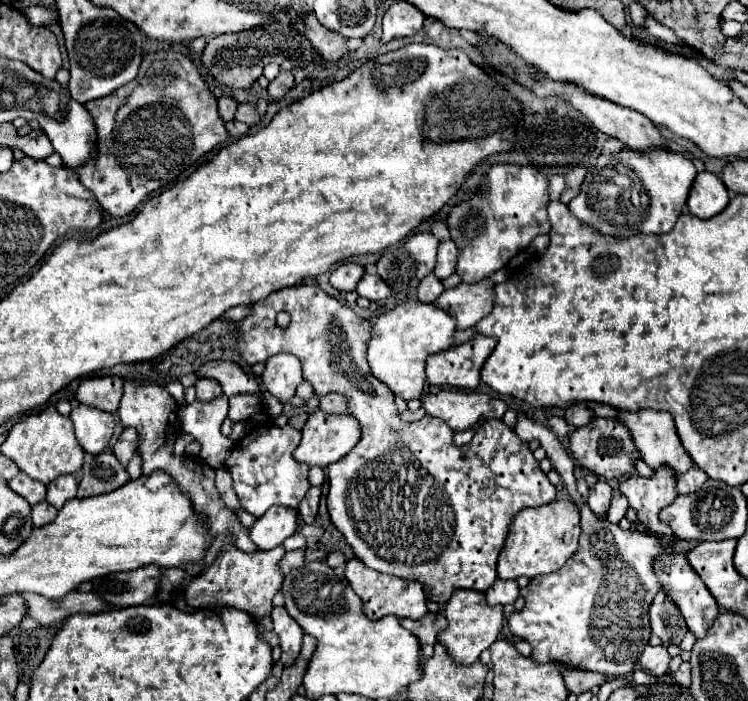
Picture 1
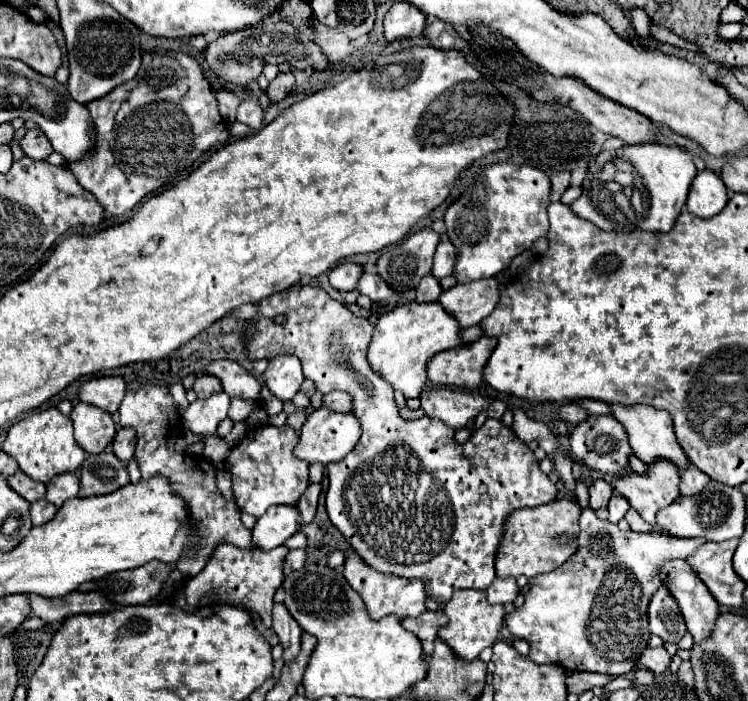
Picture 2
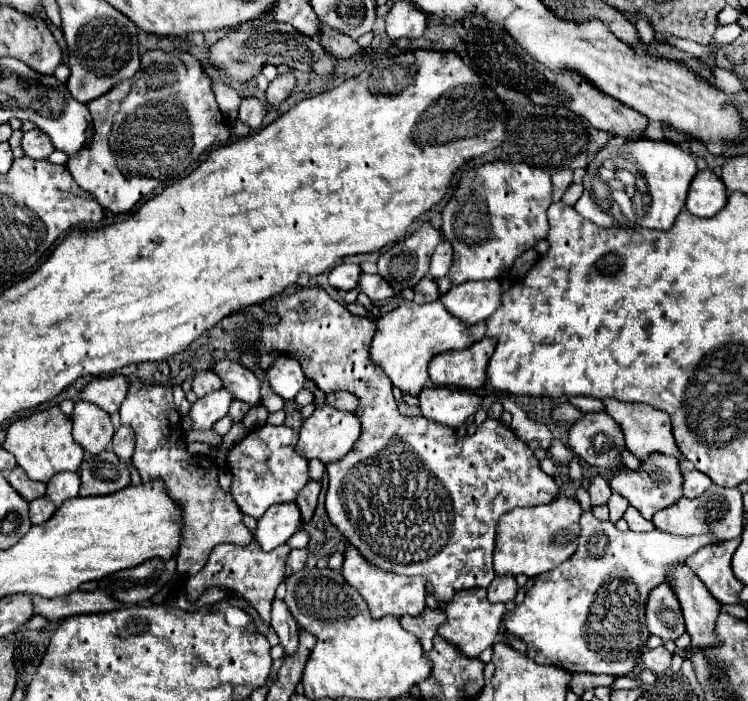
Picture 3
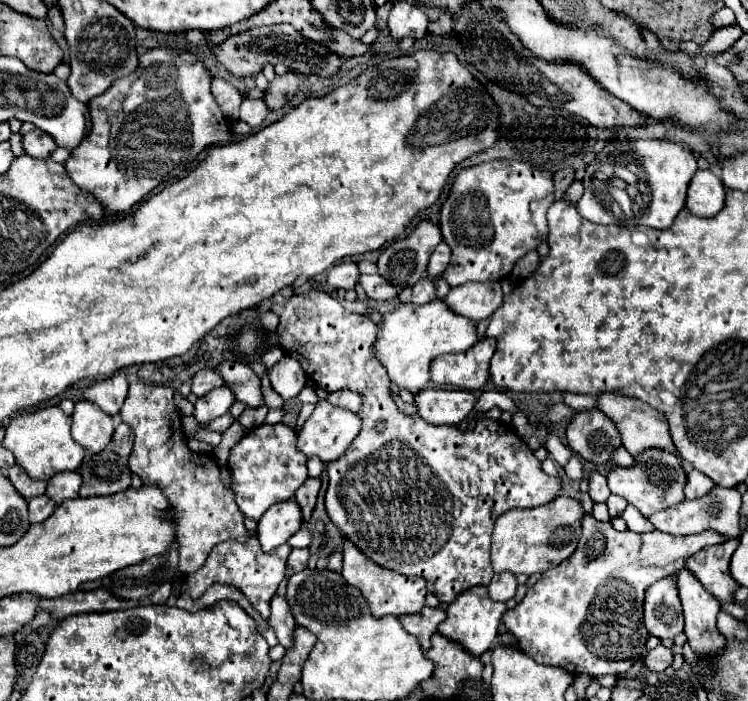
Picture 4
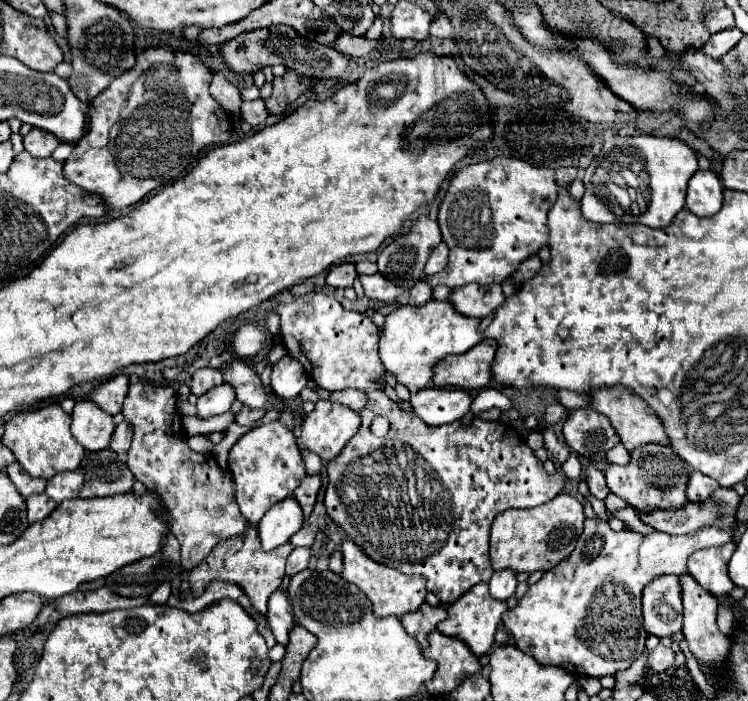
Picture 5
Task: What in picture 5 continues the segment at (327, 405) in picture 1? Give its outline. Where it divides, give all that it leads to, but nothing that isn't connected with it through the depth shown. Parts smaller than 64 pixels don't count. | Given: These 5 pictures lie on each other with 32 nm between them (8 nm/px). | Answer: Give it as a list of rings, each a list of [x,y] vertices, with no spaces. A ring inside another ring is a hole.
[[[340,390],[340,392],[330,394],[330,402],[344,404],[350,410],[360,412],[364,408],[364,404],[366,404],[366,398],[364,398],[364,392],[360,392],[360,390]]]

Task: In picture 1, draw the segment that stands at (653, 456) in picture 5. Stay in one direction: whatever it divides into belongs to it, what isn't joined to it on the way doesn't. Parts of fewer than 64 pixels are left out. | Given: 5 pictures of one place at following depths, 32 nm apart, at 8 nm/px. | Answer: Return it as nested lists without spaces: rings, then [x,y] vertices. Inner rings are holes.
[[[660,468],[654,472],[654,478],[632,476],[620,484],[622,494],[628,498],[630,506],[638,514],[638,524],[642,524],[646,534],[658,536],[660,540],[672,544],[674,532],[660,520],[660,510],[672,504],[678,496],[676,478],[668,468]]]

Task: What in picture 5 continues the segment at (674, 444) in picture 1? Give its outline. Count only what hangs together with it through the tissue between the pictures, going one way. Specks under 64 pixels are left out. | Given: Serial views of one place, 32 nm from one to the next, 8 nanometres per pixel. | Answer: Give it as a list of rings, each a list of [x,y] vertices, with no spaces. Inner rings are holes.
[[[616,386],[616,388],[602,388],[600,392],[592,392],[592,406],[612,422],[614,430],[618,432],[618,436],[628,452],[632,452],[640,446],[652,444],[652,442],[660,444],[660,446],[670,446],[670,438],[668,438],[658,414],[644,400],[640,400],[640,396],[628,392],[626,388]]]

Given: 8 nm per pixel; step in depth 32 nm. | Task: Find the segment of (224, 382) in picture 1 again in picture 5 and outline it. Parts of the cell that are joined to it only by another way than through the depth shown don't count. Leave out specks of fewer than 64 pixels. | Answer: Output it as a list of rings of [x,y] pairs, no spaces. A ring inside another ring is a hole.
[[[232,360],[224,364],[220,370],[224,374],[224,380],[234,388],[236,398],[242,404],[250,408],[266,408],[266,410],[276,408],[268,402],[268,394],[264,392],[258,374],[248,364],[244,364],[242,360]]]

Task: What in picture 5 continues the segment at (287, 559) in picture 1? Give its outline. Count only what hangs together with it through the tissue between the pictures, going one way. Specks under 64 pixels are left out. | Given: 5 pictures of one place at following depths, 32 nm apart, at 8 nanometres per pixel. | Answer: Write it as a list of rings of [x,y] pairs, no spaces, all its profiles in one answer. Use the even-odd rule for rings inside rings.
[[[294,548],[286,562],[286,574],[294,576],[296,572],[302,572],[304,568],[308,568],[308,560],[310,560],[310,548]]]

